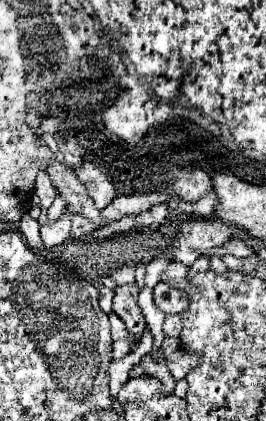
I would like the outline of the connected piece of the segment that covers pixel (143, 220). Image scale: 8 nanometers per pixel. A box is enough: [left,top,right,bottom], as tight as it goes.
[96,204,168,238]

